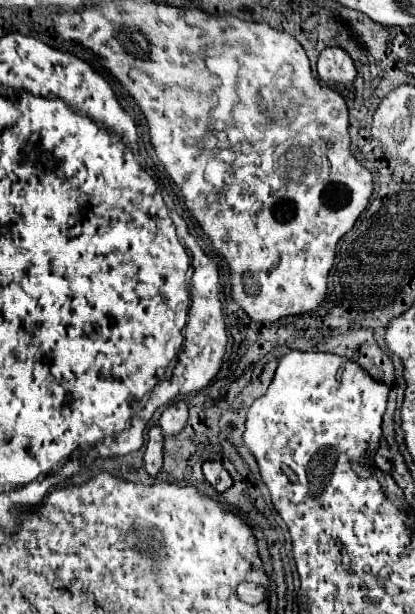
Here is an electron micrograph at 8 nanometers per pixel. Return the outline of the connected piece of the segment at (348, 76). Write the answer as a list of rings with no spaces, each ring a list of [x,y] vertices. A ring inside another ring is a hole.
[[[329,46],[319,54],[317,72],[323,82],[353,82],[357,76],[351,56],[337,46]]]

